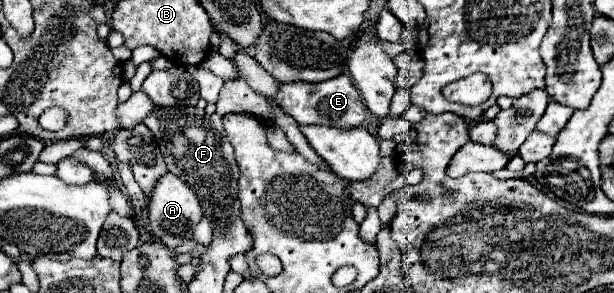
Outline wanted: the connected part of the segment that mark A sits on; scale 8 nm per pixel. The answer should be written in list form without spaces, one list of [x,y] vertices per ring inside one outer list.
[[[163,174],[155,182],[155,188],[149,196],[147,212],[149,212],[149,222],[147,222],[149,232],[157,240],[161,240],[167,248],[177,248],[183,242],[191,240],[195,224],[203,218],[203,212],[201,212],[201,206],[199,206],[199,200],[197,200],[195,192],[181,178],[177,178],[175,174]]]

